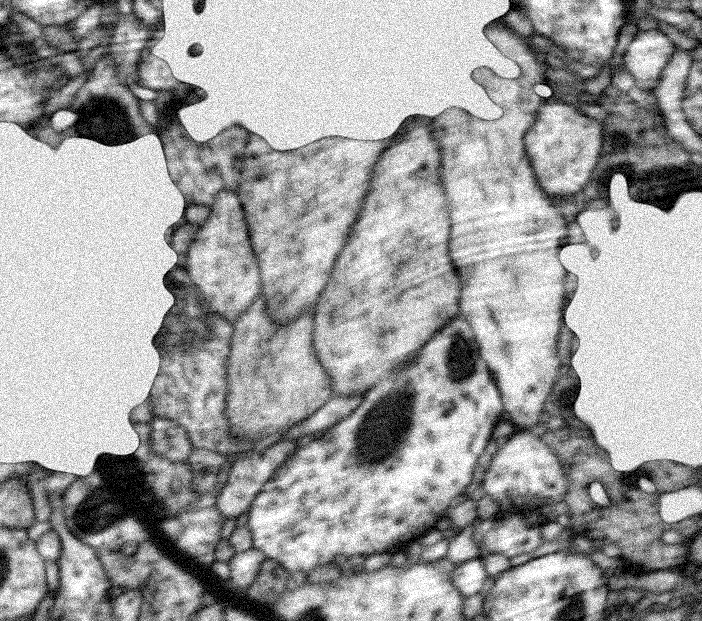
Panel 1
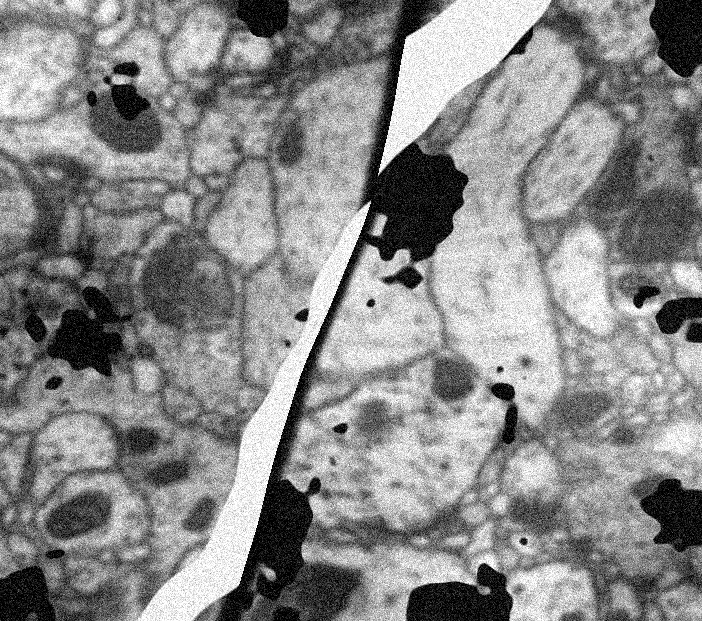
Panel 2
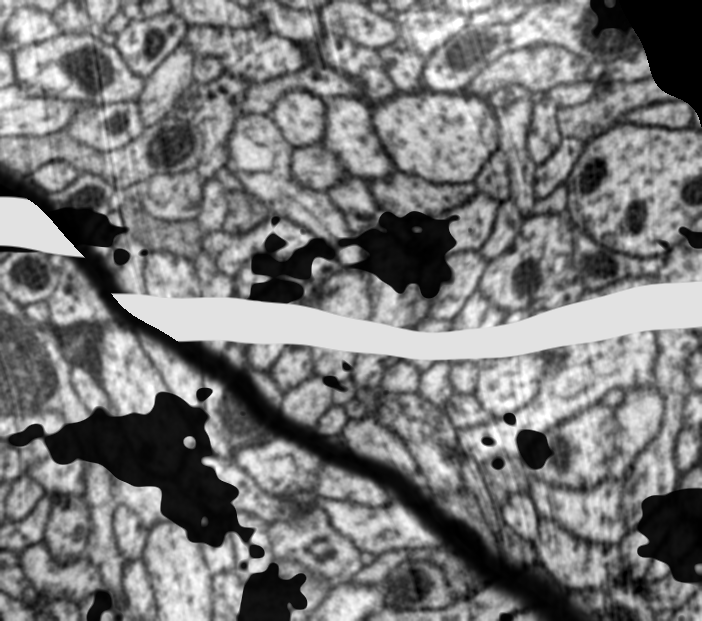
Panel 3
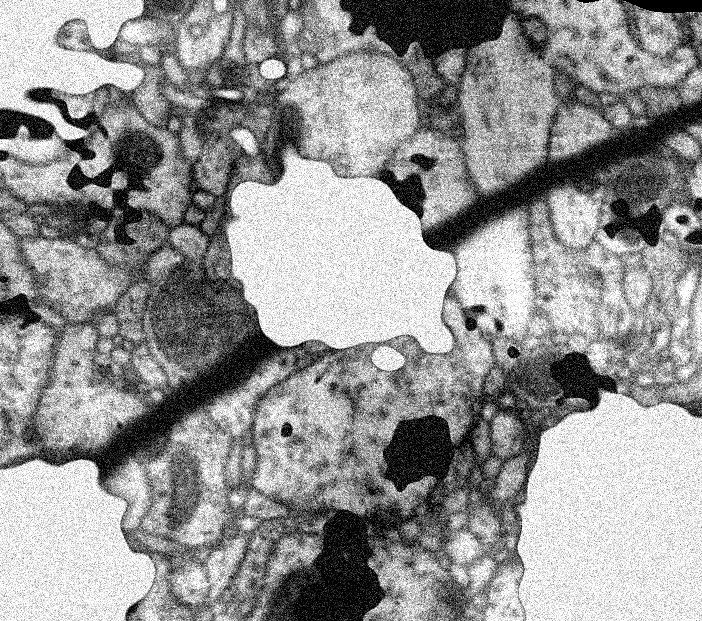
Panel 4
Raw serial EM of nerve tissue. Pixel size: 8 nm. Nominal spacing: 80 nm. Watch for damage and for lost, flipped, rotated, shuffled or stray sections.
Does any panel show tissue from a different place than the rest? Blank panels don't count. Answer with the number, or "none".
3

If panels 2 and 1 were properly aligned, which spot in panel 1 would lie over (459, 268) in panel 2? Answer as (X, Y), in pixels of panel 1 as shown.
(484, 224)

